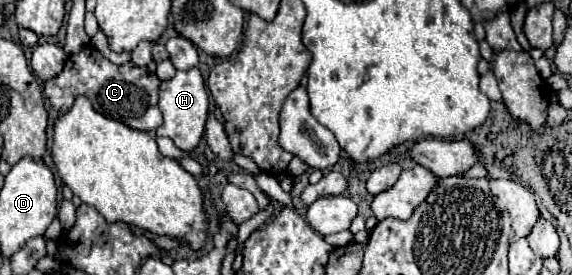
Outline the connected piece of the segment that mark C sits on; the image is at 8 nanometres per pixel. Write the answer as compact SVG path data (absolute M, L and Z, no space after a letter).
M87 43L77 55L69 55L63 71L57 77L45 81L45 95L61 113L69 111L77 97L87 97L93 109L105 117L121 121L137 131L155 131L163 123L159 111L159 83L161 81L157 75L147 67L137 67L131 61L125 65L115 65L91 43Z

